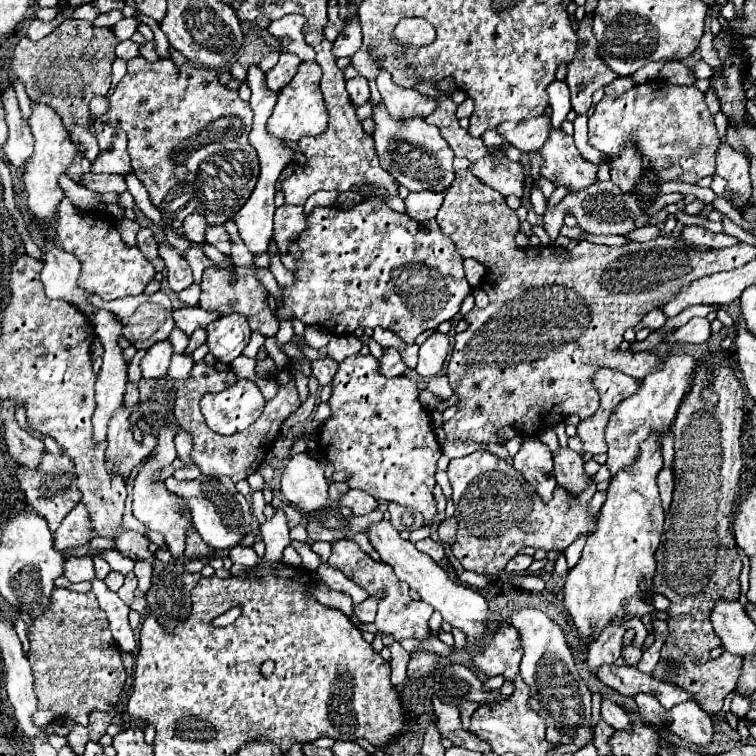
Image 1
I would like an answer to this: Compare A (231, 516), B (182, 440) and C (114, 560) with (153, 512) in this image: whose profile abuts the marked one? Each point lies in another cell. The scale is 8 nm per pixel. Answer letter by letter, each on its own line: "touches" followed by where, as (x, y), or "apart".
A: touches (183, 499)
B: touches (174, 444)
C: apart

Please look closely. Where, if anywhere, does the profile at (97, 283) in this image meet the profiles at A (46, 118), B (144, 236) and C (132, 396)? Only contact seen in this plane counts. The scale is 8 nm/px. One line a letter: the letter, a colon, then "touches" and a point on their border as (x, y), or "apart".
A: touches (56, 209)
B: touches (146, 258)
C: apart

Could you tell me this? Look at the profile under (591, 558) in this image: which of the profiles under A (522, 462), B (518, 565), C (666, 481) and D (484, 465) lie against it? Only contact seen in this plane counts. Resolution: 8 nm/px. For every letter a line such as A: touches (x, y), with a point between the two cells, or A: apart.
A: apart
B: apart
C: touches (659, 492)
D: touches (595, 528)

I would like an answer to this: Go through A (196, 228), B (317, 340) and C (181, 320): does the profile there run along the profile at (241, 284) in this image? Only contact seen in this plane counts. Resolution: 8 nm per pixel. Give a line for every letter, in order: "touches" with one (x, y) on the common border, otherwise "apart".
A: apart
B: apart
C: touches (208, 310)

